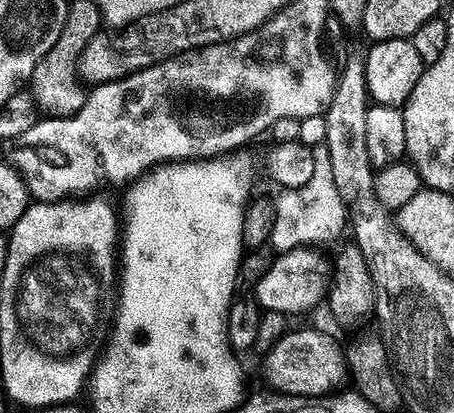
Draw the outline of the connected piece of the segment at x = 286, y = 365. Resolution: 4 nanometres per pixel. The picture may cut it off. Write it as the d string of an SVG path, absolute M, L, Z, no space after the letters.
M312 326L297 328L294 332L293 329L286 331L285 336L279 338L279 342L275 342L275 346L271 346L269 352L264 353L263 360L265 360L265 380L273 387L270 389L277 394L286 396L328 396L336 393L344 385L341 383L346 383L347 380L345 354L342 345Z

